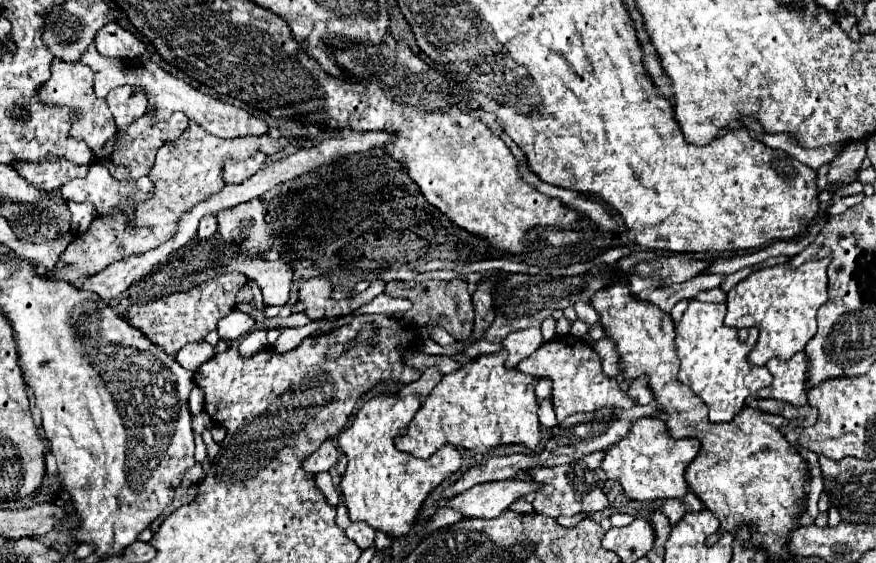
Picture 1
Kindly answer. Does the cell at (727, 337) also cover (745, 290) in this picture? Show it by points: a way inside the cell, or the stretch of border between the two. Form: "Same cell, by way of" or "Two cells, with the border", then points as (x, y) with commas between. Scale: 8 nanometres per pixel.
Two cells, with the border (726, 303), (727, 313), (724, 317), (725, 326), (739, 329), (742, 333)

